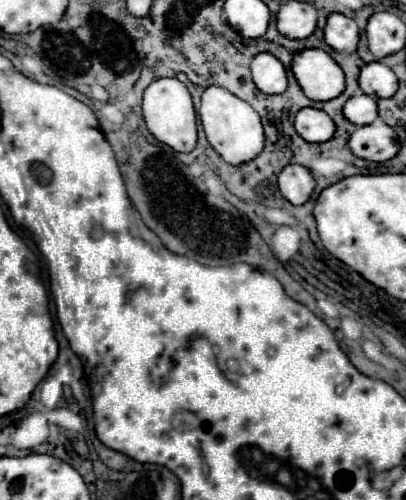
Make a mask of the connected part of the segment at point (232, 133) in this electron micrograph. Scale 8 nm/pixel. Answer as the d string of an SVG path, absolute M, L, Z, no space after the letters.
M207 87L201 97L201 109L199 119L203 125L203 131L211 143L211 147L229 163L229 165L241 165L251 159L255 159L263 147L265 147L265 135L263 125L255 109L245 103L243 99L235 97L223 87Z

